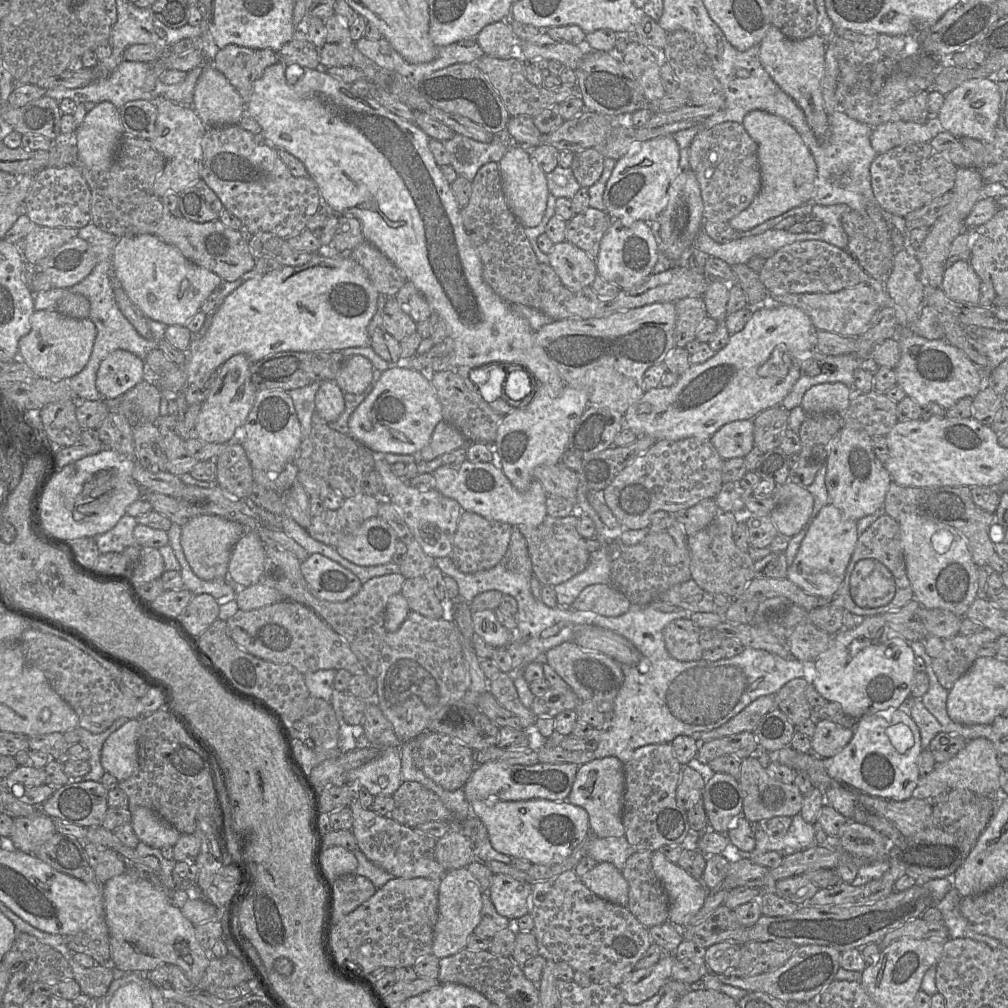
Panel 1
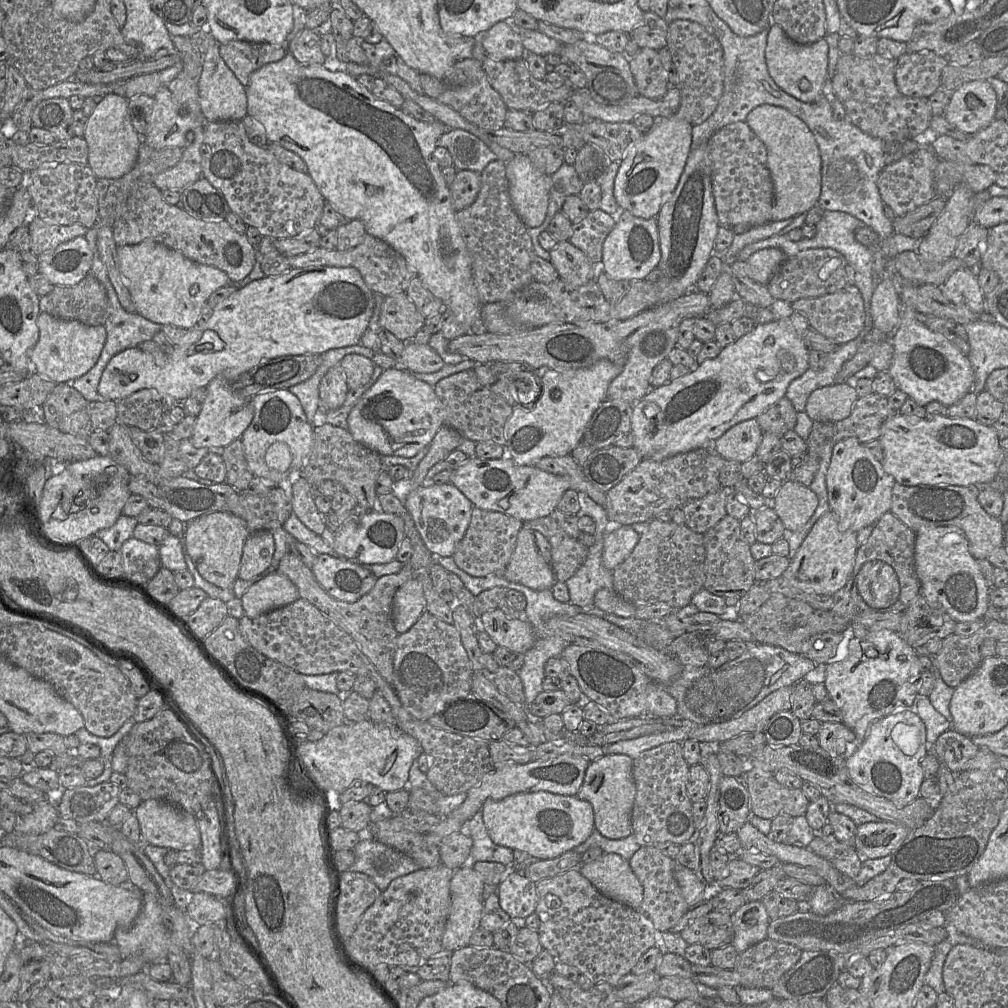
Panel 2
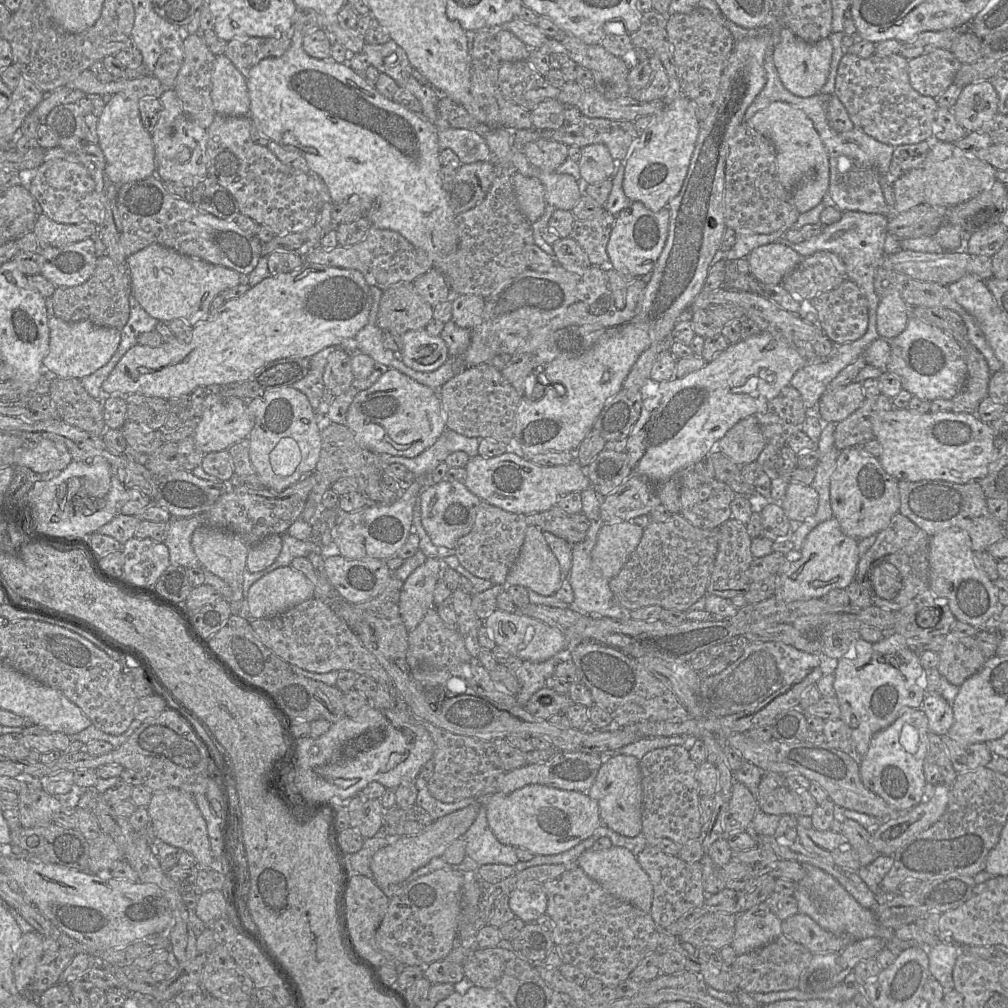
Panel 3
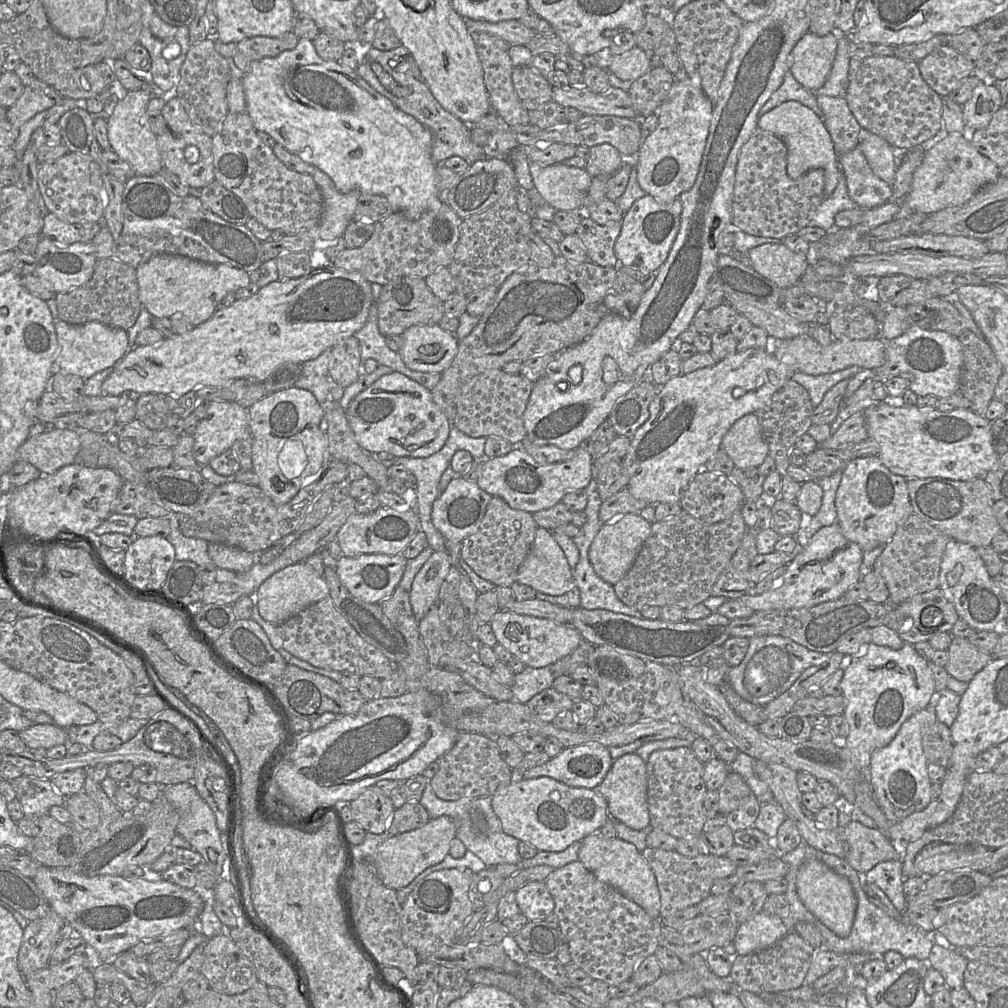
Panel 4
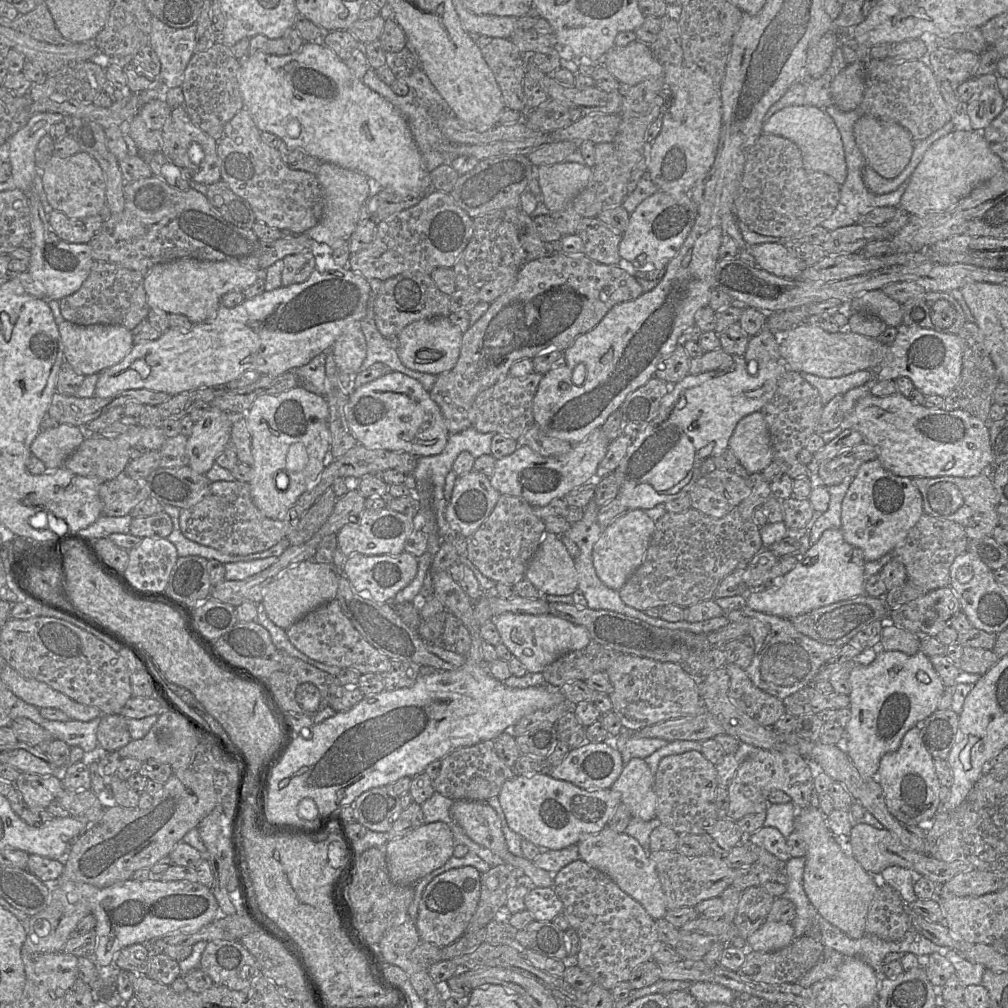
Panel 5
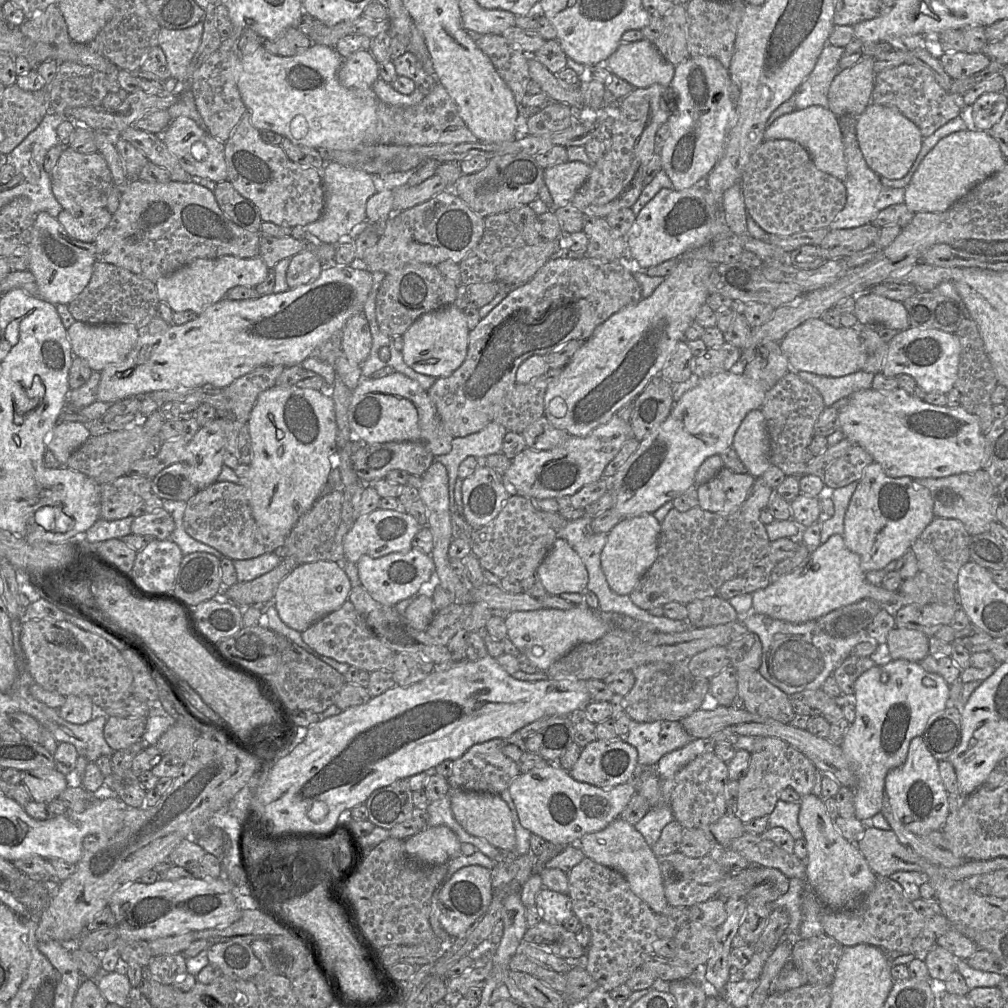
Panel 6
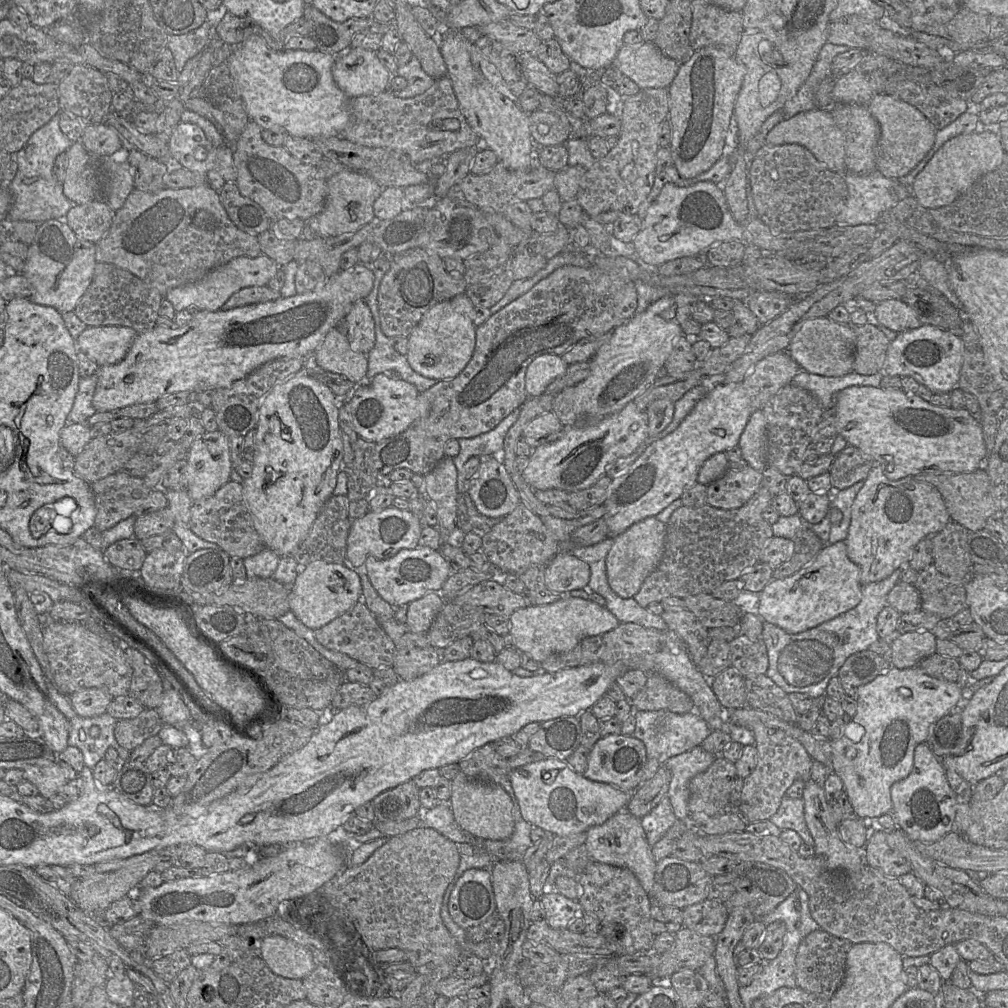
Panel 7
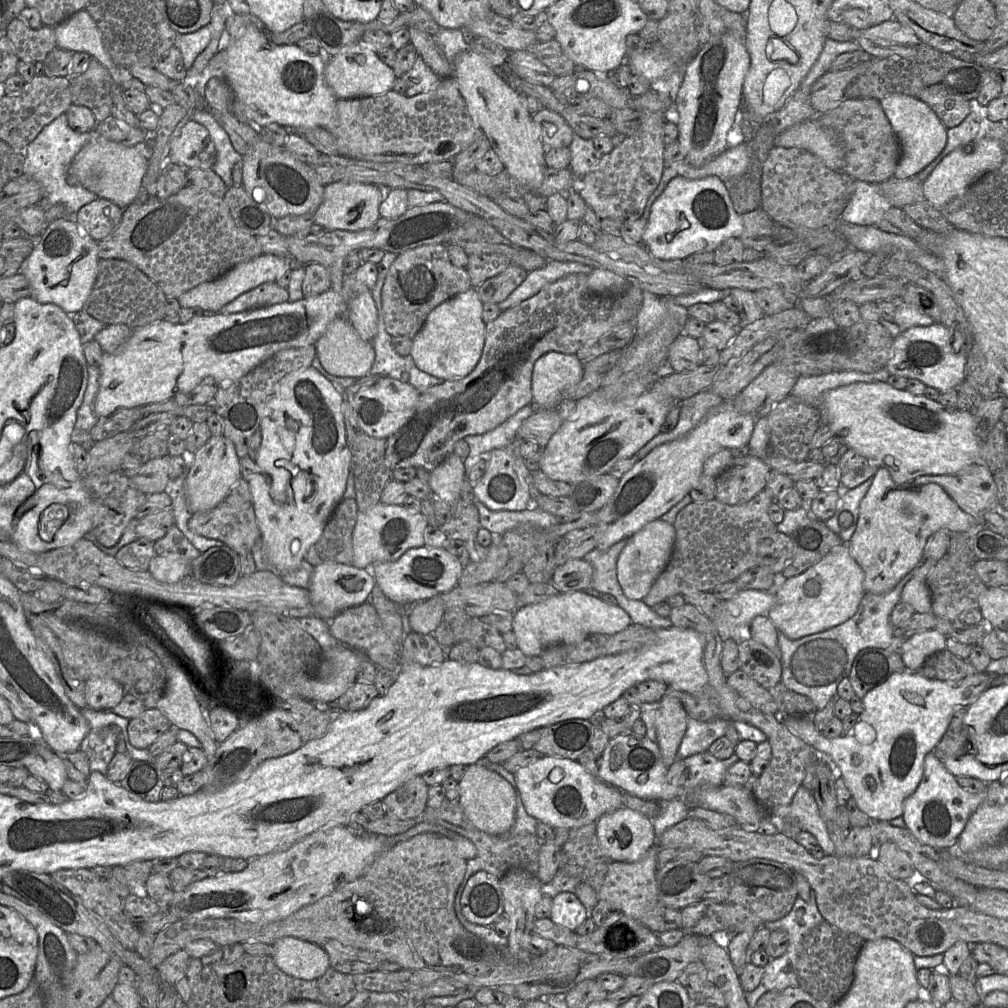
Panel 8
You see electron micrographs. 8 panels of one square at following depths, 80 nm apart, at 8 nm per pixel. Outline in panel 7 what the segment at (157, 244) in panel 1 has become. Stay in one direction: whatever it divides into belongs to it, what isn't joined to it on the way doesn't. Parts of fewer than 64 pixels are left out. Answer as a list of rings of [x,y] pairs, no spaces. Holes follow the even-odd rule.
[[[261,253],[257,257],[240,256],[211,270],[198,281],[168,290],[164,298],[172,303],[176,312],[188,307],[195,307],[201,311],[216,311],[242,288],[267,285],[279,270],[280,266],[265,254]]]

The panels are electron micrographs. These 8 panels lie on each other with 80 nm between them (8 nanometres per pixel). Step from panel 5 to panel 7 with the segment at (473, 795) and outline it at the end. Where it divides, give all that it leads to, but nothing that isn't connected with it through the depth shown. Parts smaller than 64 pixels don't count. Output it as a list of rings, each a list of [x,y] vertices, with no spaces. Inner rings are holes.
[[[487,743],[461,760],[458,763],[460,771],[470,779],[501,786],[509,794],[513,804],[516,804],[514,791],[508,781],[512,769],[508,759],[499,755],[493,744]]]

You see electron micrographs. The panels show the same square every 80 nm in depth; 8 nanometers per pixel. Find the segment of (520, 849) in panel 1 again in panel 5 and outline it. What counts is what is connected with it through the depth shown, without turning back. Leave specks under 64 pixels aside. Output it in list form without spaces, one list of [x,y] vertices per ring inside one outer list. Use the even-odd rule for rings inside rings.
[[[546,772],[516,775],[507,780],[501,787],[498,799],[508,826],[525,840],[548,850],[560,850],[572,844],[577,844],[584,836],[601,831],[607,826],[621,803],[620,794],[611,788],[583,789],[571,782],[553,778]]]

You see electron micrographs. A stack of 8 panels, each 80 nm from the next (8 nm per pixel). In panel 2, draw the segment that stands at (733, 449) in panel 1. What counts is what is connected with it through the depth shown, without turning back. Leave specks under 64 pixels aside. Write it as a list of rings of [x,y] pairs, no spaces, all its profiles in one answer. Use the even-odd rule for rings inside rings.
[[[756,418],[745,420],[716,439],[713,448],[724,460],[743,463],[756,454],[762,434]]]

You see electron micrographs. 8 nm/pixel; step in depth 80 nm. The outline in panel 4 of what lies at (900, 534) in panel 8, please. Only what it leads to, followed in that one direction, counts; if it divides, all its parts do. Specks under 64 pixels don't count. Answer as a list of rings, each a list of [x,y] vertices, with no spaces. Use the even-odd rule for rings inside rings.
[[[877,456],[856,458],[842,470],[836,492],[837,524],[843,536],[860,546],[863,551],[883,546],[894,535],[897,527],[912,514],[907,479],[891,473]]]

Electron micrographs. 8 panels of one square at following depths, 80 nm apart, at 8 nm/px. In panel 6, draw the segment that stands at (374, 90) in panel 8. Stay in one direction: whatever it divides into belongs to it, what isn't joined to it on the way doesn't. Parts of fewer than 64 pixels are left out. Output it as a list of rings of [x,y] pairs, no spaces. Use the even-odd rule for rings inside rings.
[[[359,50],[343,60],[338,70],[340,83],[348,89],[368,89],[379,78],[379,63],[369,51]]]

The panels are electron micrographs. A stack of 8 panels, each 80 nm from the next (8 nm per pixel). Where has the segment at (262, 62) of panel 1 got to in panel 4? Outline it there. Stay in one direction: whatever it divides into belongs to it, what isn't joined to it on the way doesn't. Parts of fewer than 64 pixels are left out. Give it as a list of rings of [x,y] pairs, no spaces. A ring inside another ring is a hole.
[[[289,32],[280,38],[250,37],[237,43],[231,60],[244,74],[252,62],[264,57],[275,57],[284,51],[292,50],[297,46],[298,41],[299,37],[294,32]]]

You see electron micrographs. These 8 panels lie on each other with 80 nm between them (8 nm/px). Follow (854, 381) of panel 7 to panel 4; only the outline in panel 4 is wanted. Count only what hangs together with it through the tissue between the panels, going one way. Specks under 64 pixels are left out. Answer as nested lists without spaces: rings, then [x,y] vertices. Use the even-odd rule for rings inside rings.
[[[851,366],[845,368],[843,370],[839,370],[829,374],[822,374],[822,375],[808,375],[801,371],[796,371],[792,374],[791,379],[803,386],[812,402],[812,405],[817,407],[824,395],[838,382],[850,379],[855,376],[858,372],[862,369],[869,369],[869,368],[861,368],[859,366]]]

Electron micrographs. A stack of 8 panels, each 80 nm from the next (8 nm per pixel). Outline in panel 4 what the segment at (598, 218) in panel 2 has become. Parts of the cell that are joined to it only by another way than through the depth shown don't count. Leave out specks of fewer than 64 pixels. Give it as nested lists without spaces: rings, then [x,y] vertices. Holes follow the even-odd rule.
[[[589,217],[582,218],[576,235],[581,239],[588,260],[602,267],[614,267],[617,257],[614,245],[621,231],[621,221],[598,224]]]

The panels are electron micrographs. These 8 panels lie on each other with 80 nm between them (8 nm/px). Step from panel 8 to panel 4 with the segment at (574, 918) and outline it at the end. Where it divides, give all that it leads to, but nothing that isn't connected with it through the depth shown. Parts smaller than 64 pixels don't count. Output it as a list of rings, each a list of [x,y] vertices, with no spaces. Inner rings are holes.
[[[530,882],[516,890],[521,914],[529,921],[545,921],[553,913],[555,902],[544,882]]]

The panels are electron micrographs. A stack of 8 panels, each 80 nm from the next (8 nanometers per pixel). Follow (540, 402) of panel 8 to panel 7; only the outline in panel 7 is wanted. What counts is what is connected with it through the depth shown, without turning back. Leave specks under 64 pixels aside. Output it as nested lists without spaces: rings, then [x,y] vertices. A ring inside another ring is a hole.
[[[543,354],[536,357],[529,364],[525,375],[528,396],[541,395],[552,381],[565,374],[568,366],[559,355]]]

